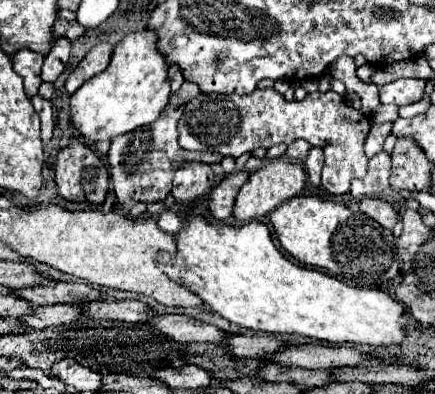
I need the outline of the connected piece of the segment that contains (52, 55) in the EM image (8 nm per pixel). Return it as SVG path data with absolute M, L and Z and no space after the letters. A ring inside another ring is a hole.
M57 37L51 43L51 49L45 55L45 63L43 63L43 71L41 71L43 81L53 83L63 73L67 61L69 61L69 51L71 51L71 41L67 37Z

